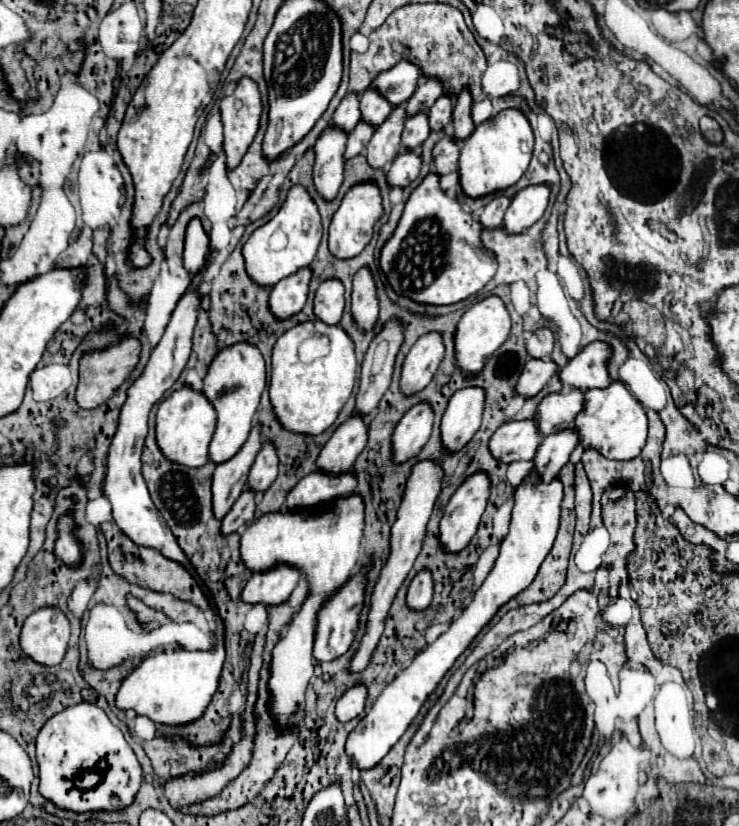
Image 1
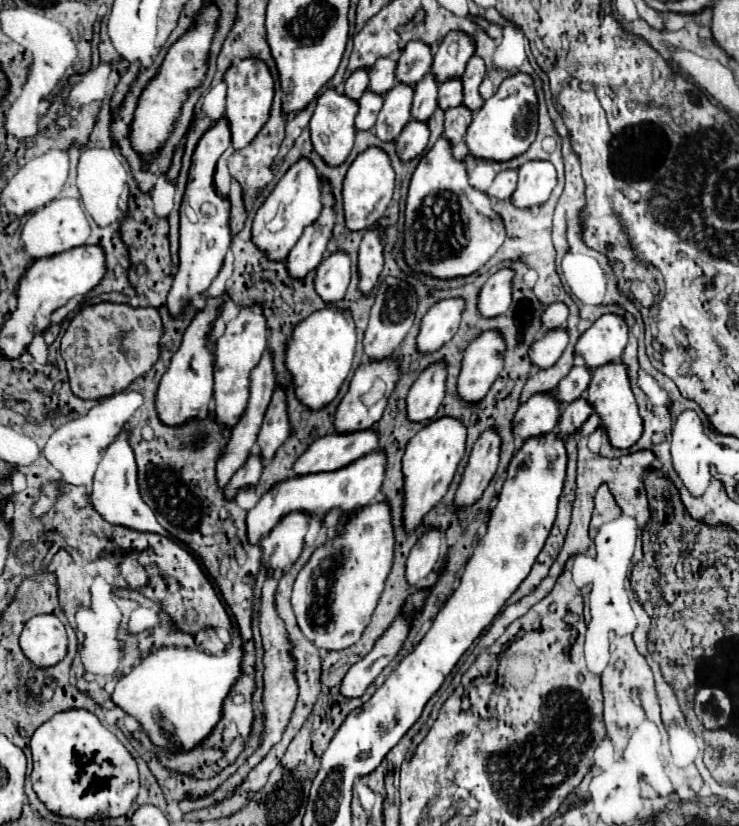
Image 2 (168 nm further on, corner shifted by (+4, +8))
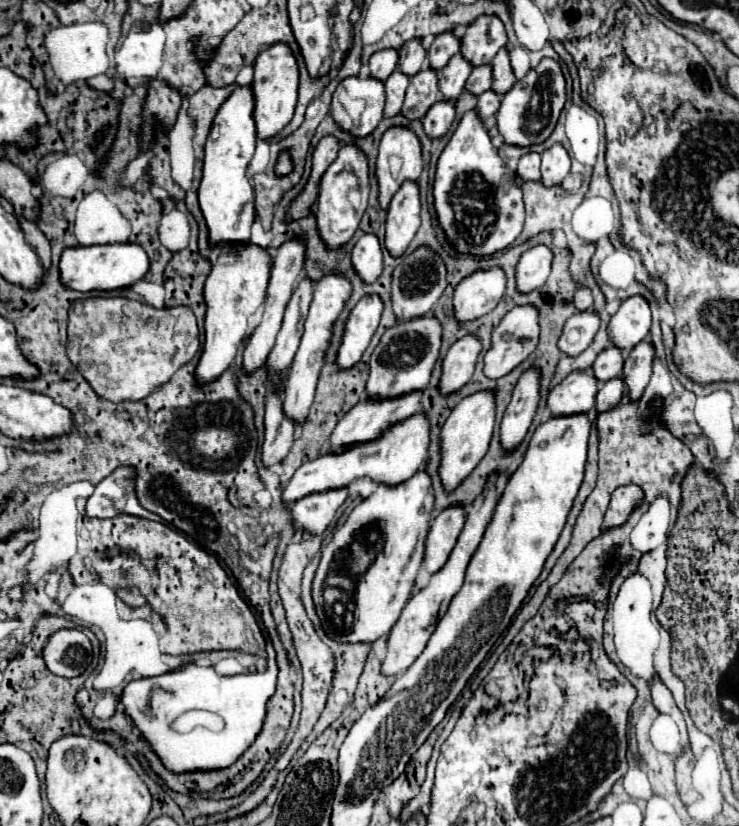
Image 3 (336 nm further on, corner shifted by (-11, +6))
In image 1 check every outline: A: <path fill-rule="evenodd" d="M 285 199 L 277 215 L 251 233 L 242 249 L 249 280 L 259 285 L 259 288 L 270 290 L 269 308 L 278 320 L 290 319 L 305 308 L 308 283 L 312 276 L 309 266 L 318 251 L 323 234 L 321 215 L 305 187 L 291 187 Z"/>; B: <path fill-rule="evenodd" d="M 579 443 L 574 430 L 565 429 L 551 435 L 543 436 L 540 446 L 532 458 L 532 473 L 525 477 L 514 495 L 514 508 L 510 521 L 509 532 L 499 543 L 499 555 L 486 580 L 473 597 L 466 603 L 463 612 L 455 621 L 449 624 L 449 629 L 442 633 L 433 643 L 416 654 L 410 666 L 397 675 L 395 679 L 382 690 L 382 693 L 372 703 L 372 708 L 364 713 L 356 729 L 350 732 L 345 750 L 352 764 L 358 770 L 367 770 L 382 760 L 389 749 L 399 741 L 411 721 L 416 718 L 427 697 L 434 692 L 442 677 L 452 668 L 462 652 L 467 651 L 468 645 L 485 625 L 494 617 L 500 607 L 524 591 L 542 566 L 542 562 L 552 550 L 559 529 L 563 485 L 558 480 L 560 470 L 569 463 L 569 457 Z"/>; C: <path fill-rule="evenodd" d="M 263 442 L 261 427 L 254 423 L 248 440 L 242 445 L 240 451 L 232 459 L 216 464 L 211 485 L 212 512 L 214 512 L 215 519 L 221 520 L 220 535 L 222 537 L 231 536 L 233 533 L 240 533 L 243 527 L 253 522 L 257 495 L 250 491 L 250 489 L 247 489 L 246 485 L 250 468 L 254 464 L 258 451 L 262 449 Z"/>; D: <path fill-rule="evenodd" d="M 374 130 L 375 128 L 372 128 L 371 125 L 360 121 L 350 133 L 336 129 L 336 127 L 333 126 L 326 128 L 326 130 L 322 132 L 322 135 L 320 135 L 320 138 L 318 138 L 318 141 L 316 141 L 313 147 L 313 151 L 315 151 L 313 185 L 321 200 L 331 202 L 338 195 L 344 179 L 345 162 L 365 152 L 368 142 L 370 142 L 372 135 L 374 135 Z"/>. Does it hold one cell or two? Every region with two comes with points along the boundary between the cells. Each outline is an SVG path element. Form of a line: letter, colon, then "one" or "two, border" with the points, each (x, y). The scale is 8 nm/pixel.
A: two, border (308, 268), (301, 268), (297, 272), (279, 280), (268, 289)
B: two, border (532, 473), (544, 482), (557, 478)
C: two, border (246, 489), (237, 497), (221, 520)
D: two, border (347, 133), (343, 150), (343, 159), (345, 161)

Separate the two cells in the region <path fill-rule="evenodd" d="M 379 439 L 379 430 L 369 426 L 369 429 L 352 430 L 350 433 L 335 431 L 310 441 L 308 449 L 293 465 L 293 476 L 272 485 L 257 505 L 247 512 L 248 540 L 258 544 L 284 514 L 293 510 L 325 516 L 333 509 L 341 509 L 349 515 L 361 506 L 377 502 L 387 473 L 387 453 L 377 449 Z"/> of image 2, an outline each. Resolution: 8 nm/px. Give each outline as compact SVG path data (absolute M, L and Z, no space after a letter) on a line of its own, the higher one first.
M369 426L369 429L352 430L350 433L340 433L335 431L317 437L317 439L310 441L308 449L300 455L300 458L293 465L293 472L295 475L305 475L309 473L322 473L328 471L336 471L341 467L345 467L348 463L356 461L356 459L375 451L379 446L379 430L375 426Z
M381 449L370 451L362 457L348 463L345 467L322 473L309 473L305 475L290 476L280 483L276 483L260 497L257 505L247 512L246 525L248 540L258 544L264 534L276 526L284 514L293 510L303 510L312 516L325 516L333 509L341 509L349 515L361 506L372 504L380 499L383 481L387 473L387 453Z

